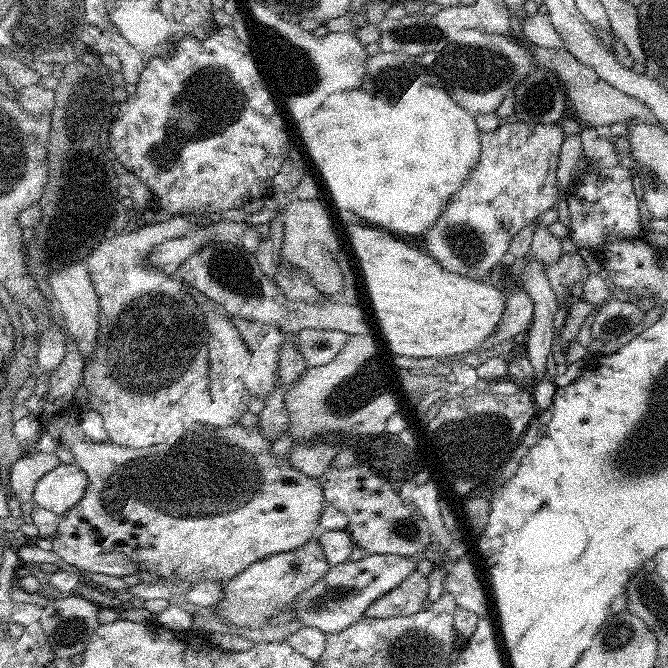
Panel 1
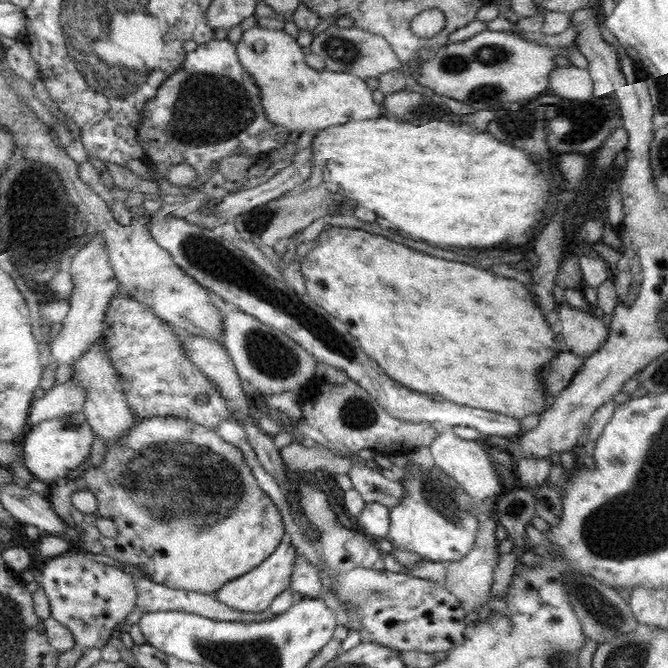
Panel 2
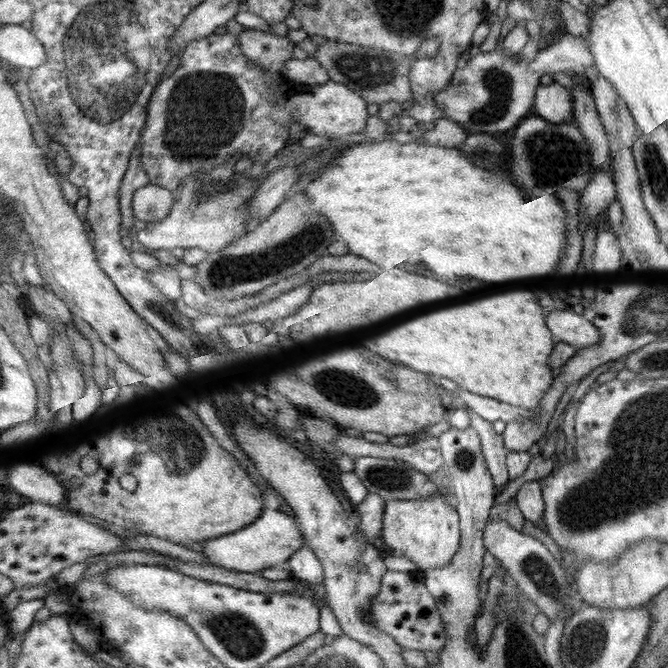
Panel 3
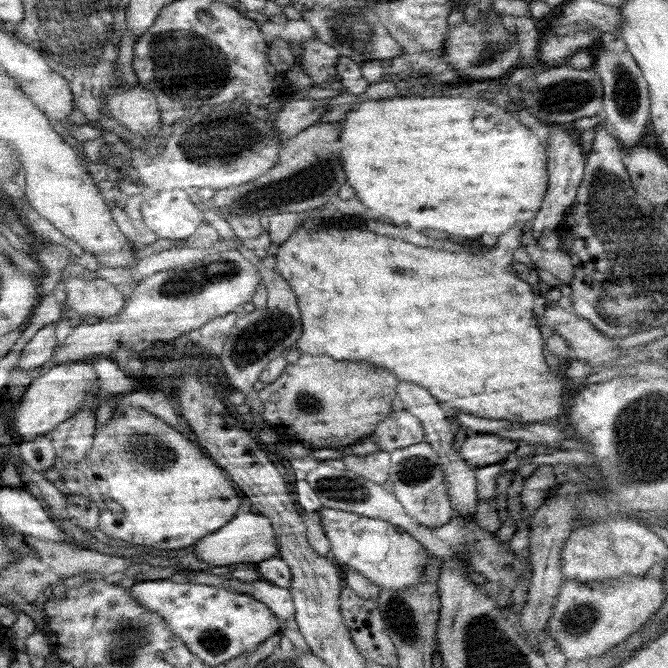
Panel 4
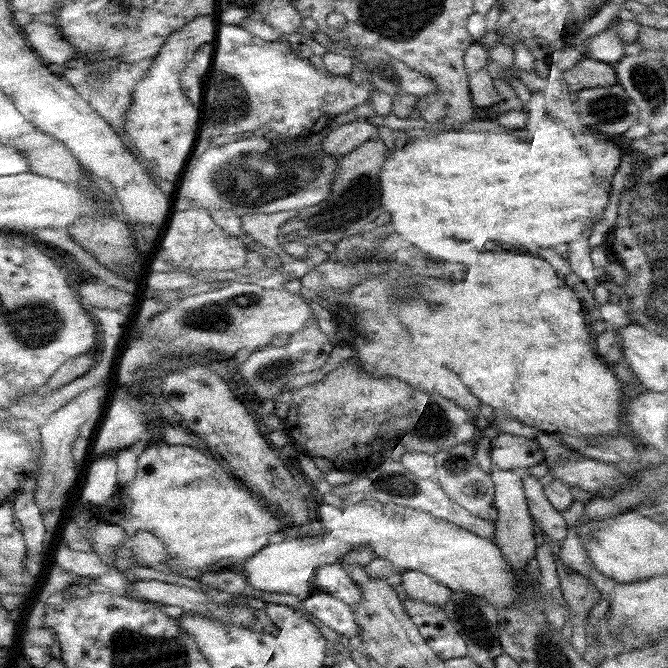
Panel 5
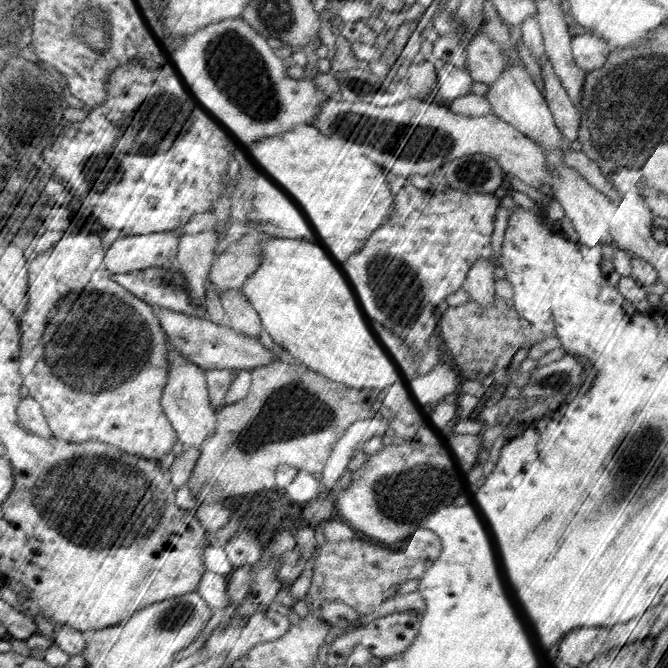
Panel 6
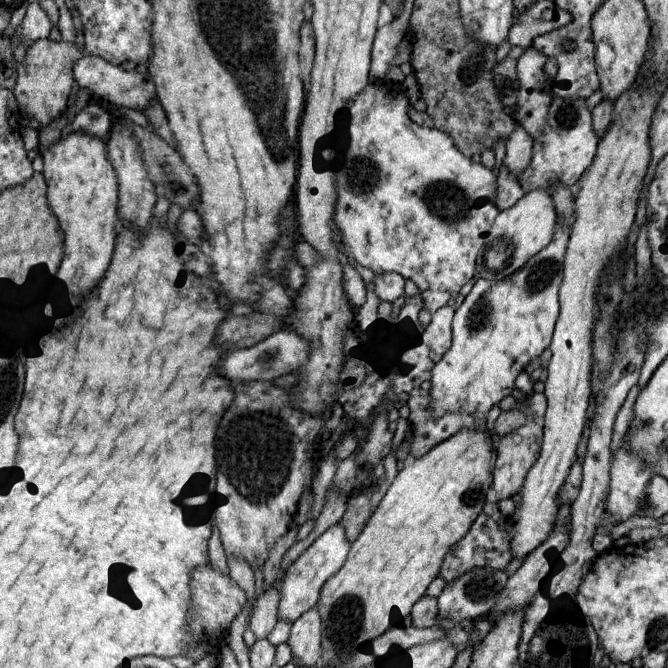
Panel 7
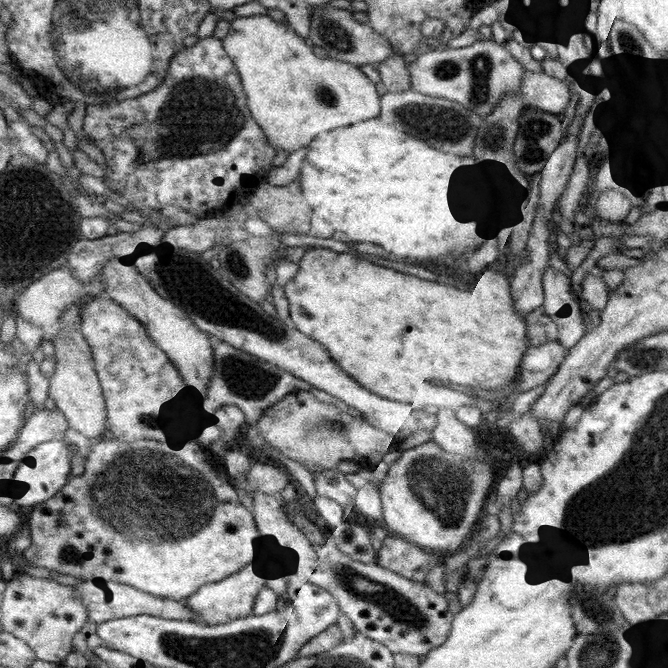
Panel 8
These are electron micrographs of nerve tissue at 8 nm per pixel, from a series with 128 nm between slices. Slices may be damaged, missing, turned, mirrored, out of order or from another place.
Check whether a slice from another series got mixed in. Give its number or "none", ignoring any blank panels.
7

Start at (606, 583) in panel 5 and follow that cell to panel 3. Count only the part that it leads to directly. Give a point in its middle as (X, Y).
(596, 647)

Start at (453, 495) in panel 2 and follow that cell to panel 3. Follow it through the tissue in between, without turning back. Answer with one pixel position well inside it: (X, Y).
(427, 530)

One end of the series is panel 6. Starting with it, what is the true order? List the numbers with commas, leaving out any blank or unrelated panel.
6, 1, 8, 2, 3, 4, 5

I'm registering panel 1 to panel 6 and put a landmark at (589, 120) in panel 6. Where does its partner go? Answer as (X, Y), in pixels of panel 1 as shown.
(640, 41)

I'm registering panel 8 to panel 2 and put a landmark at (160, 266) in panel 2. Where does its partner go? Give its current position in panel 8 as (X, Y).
(144, 288)

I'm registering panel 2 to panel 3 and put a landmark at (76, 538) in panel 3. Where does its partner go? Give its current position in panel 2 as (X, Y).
(126, 585)

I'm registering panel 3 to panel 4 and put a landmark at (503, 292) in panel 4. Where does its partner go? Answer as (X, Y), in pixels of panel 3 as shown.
(534, 302)

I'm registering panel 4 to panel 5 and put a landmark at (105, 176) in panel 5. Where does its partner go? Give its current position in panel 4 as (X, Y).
(67, 136)

